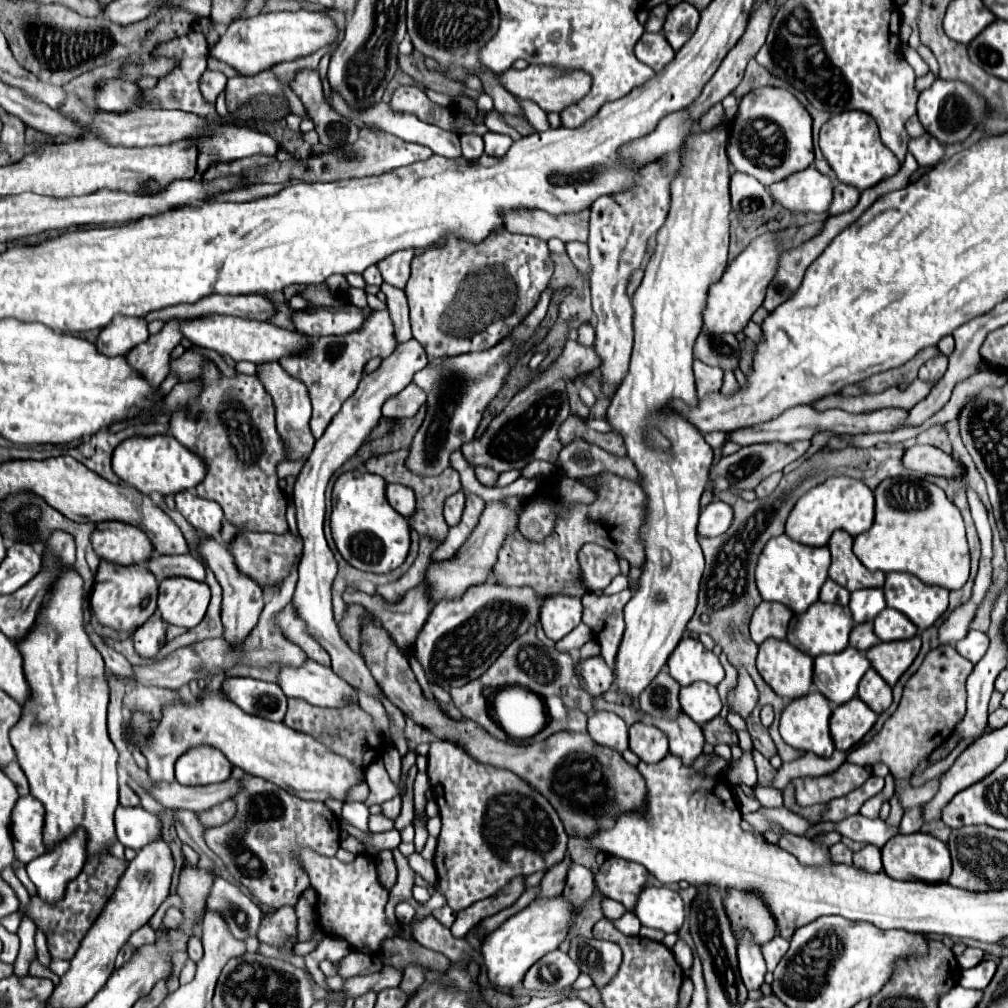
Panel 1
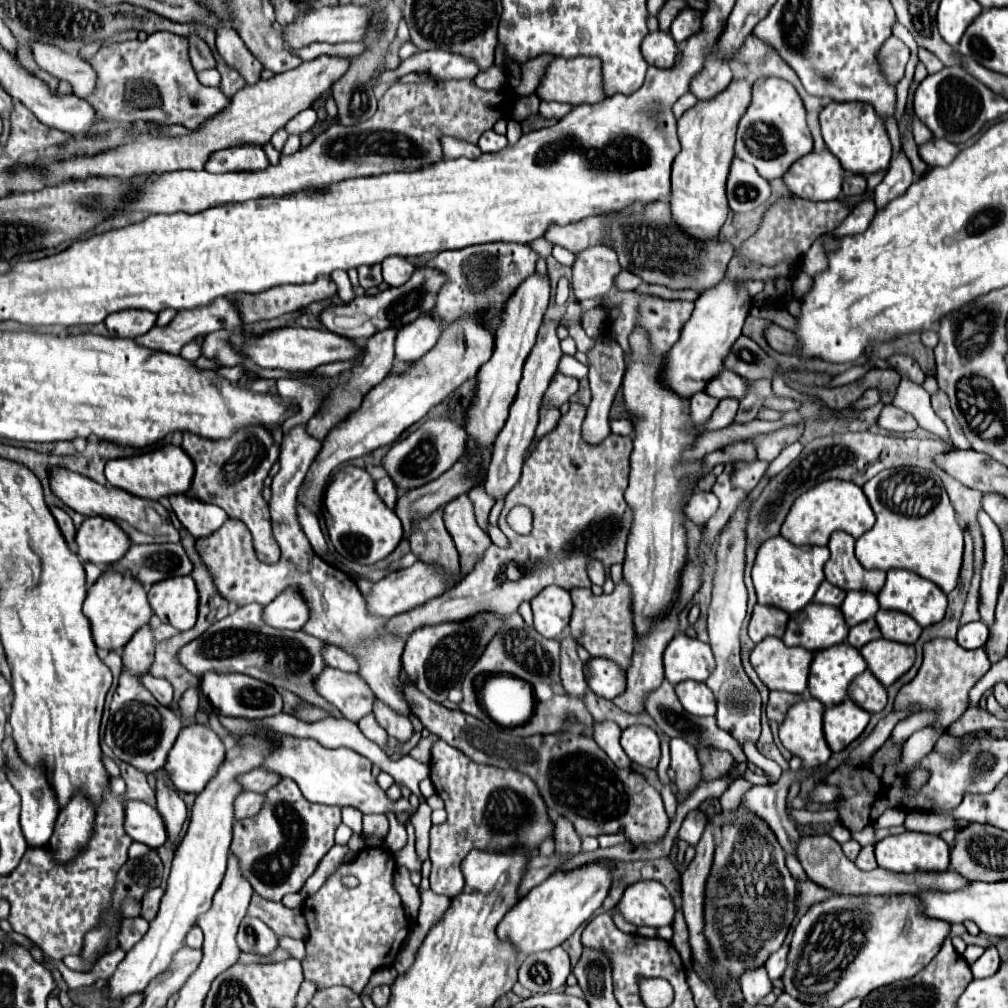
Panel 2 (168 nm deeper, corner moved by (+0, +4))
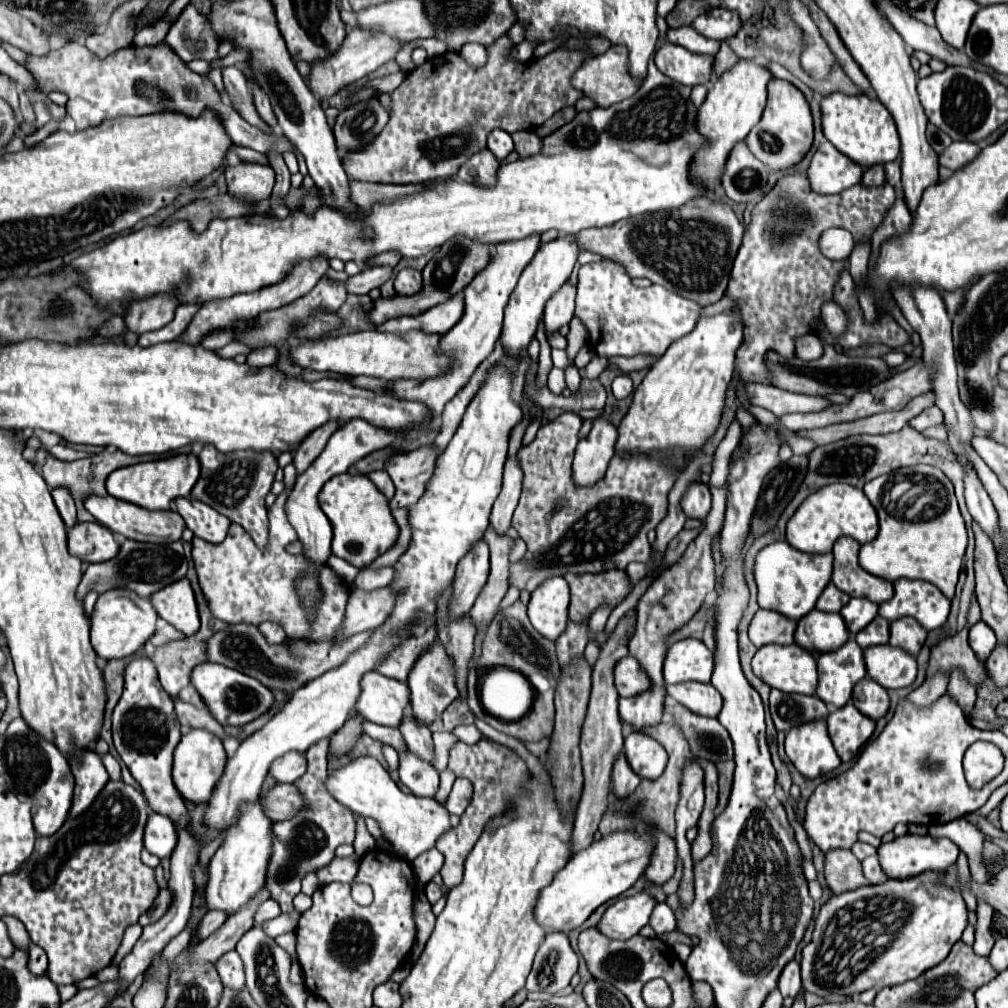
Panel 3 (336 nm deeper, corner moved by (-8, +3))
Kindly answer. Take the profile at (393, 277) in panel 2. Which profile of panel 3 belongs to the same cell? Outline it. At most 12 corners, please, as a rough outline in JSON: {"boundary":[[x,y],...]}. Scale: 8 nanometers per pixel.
{"boundary":[[404,267],[394,277],[396,293],[412,295],[422,287],[422,275]]}

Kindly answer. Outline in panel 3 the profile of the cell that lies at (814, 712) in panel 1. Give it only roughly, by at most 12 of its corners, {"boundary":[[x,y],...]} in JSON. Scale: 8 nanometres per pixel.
{"boundary":[[824,719],[790,729],[784,747],[808,779],[840,765]]}

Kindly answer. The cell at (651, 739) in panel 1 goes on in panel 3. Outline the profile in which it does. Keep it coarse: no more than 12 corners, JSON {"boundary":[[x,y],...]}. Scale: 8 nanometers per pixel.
{"boundary":[[640,731],[624,739],[630,767],[644,779],[660,777],[666,749]]}

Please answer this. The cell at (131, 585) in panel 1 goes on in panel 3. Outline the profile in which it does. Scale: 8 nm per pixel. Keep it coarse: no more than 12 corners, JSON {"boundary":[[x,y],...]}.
{"boundary":[[128,589],[98,597],[90,615],[98,657],[134,655],[158,613]]}

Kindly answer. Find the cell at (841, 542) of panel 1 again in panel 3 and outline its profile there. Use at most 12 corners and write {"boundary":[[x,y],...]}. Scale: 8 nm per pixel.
{"boundary":[[834,543],[832,583],[850,597],[882,603],[892,583],[858,565],[860,543]]}

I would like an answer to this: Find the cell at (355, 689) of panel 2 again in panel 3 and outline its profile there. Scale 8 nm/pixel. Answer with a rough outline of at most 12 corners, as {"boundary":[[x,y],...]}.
{"boundary":[[368,671],[354,709],[398,727],[410,689]]}

